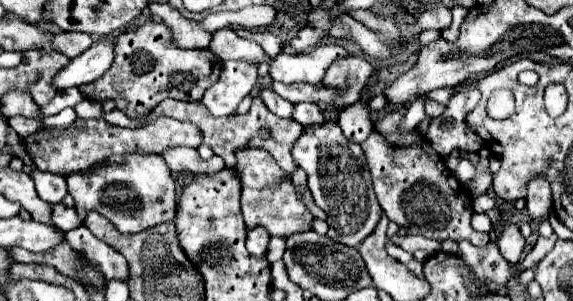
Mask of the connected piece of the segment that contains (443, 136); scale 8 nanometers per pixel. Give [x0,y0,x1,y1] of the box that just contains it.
[426,86,486,158]

